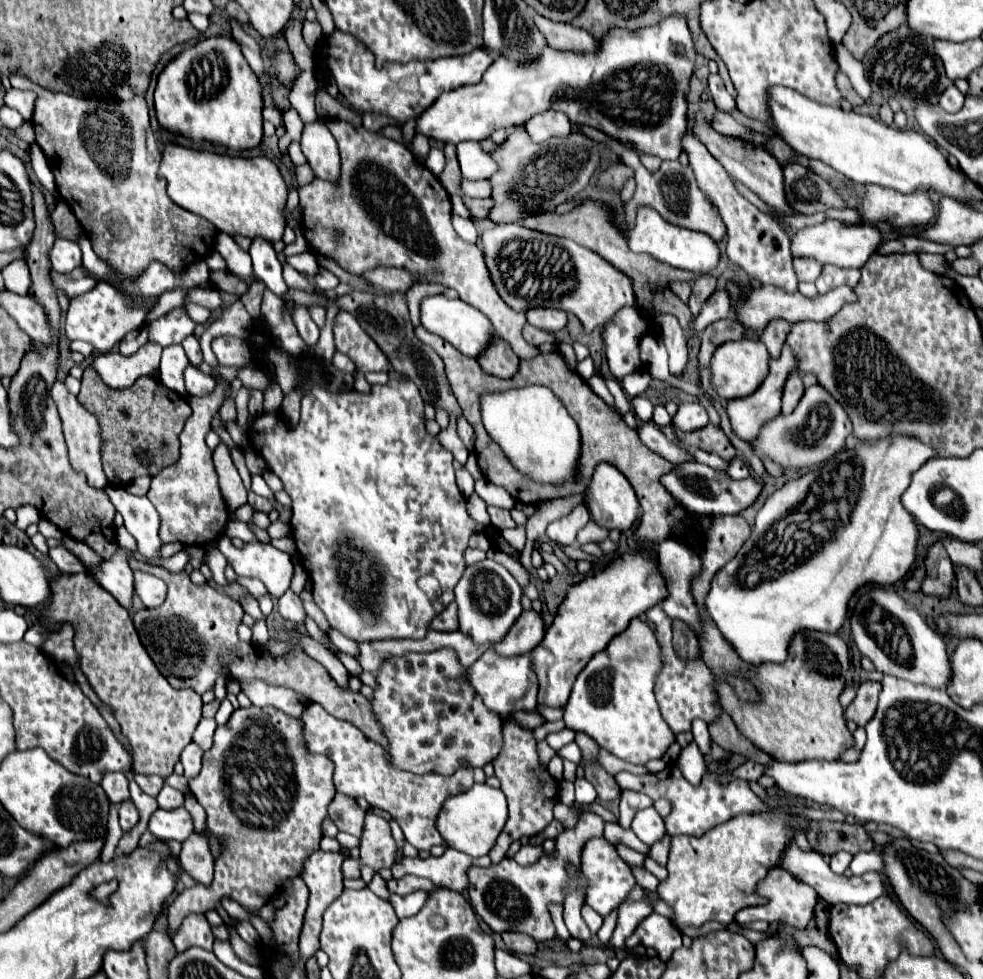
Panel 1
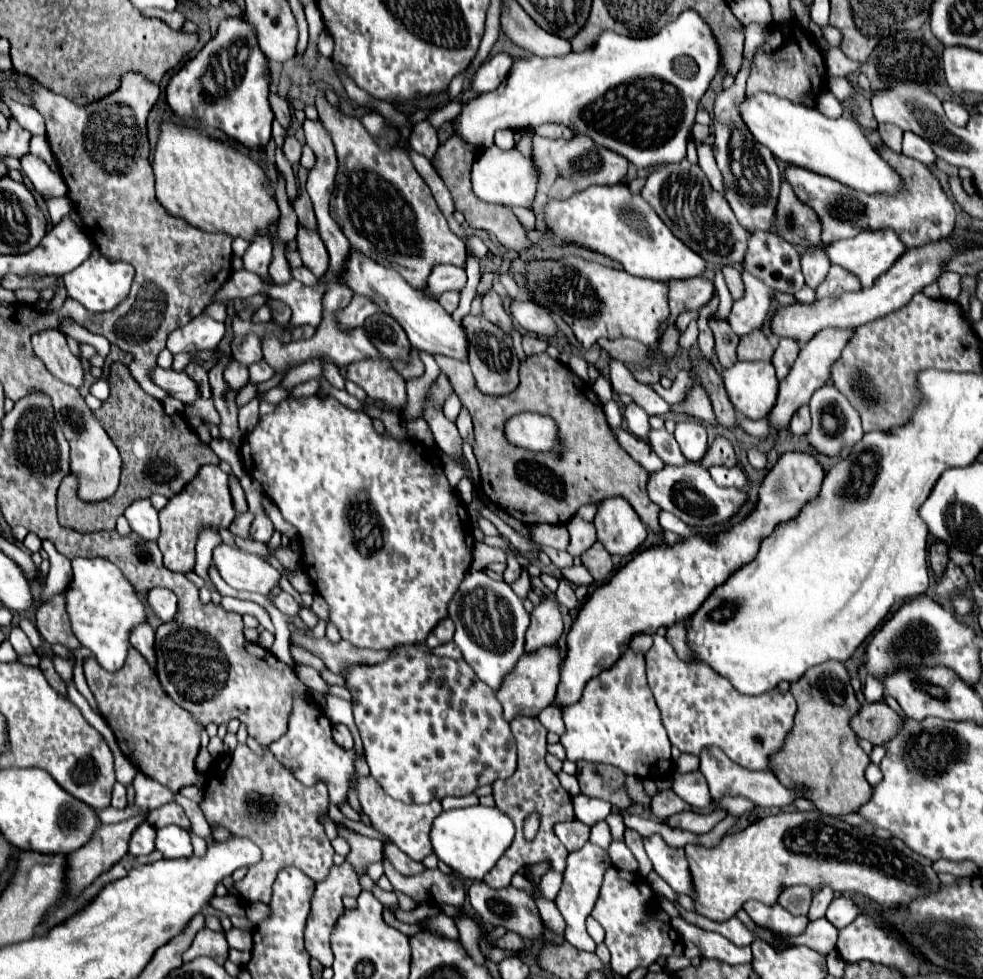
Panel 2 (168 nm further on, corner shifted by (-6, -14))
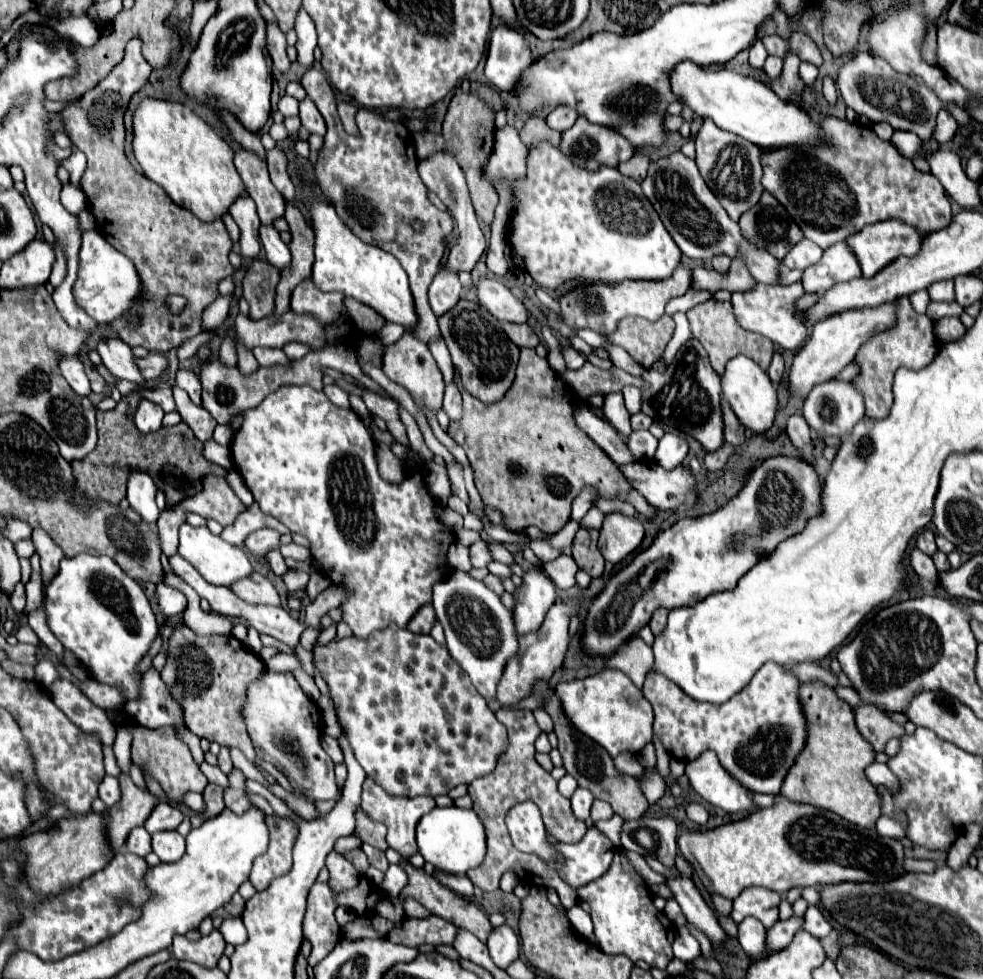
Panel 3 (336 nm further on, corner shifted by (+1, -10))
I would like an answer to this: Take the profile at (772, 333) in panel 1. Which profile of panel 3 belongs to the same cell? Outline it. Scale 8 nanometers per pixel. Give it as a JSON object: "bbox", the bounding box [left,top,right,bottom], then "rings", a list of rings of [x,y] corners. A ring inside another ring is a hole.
{"bbox":[767,352,785,386],"rings":[[[779,352],[773,354],[773,360],[771,360],[771,366],[767,368],[767,374],[771,378],[771,382],[777,386],[781,380],[783,380],[783,372],[785,372],[785,364],[783,364],[783,356]]]}

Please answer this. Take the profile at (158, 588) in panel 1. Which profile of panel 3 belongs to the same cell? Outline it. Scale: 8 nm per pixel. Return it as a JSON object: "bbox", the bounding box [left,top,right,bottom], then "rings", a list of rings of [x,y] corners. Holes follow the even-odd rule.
{"bbox":[157,584,187,616],"rings":[[[157,584],[157,602],[165,616],[175,616],[187,608],[185,594],[165,584]]]}

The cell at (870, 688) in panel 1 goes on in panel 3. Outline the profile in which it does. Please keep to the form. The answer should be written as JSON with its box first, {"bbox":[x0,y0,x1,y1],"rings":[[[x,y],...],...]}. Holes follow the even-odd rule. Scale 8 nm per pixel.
{"bbox":[855,706,905,752],"rings":[[[859,706],[855,708],[855,722],[861,736],[879,752],[885,752],[885,744],[891,738],[901,738],[905,728],[893,722],[885,712],[879,712],[877,706]]]}

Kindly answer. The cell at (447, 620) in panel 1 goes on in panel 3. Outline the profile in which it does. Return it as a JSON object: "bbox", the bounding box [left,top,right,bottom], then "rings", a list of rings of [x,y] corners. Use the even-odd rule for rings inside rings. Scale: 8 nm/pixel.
{"bbox":[407,602,435,634],"rings":[[[429,602],[427,606],[423,606],[423,610],[419,610],[419,614],[415,614],[415,618],[411,618],[411,622],[407,624],[407,630],[415,634],[429,634],[429,630],[433,628],[433,622],[435,622],[435,610]]]}

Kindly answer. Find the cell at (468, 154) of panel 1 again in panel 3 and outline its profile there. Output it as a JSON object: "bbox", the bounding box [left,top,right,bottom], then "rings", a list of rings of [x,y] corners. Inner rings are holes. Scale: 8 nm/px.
{"bbox":[485,126,529,182],"rings":[[[505,126],[497,130],[495,148],[485,166],[485,176],[491,182],[499,182],[499,180],[513,182],[517,176],[523,176],[525,172],[527,152],[529,150],[521,142],[517,128]]]}

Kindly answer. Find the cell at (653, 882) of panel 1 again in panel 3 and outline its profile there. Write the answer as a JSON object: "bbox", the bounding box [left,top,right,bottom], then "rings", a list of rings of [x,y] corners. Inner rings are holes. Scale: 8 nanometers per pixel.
{"bbox":[739,918,765,956],"rings":[[[745,918],[739,924],[739,944],[749,956],[761,956],[765,952],[765,926],[755,918]]]}

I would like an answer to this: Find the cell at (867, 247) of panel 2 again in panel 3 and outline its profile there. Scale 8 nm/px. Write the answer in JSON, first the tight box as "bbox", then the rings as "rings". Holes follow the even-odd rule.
{"bbox":[847,220,925,278],"rings":[[[887,220],[887,222],[877,222],[877,224],[871,224],[871,226],[865,226],[861,232],[849,236],[847,238],[847,244],[855,252],[859,264],[861,264],[863,276],[865,278],[871,278],[871,274],[877,274],[879,270],[883,270],[883,266],[887,266],[887,262],[893,262],[893,258],[917,254],[923,238],[925,238],[925,234],[919,234],[915,230],[915,226],[911,228],[905,222]]]}

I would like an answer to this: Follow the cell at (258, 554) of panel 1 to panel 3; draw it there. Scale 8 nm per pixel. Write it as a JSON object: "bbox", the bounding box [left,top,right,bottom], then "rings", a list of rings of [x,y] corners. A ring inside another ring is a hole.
{"bbox":[177,522,253,586],"rings":[[[185,522],[179,528],[177,554],[181,558],[185,558],[189,564],[193,564],[207,582],[219,584],[219,586],[229,586],[239,578],[247,578],[247,574],[251,574],[251,570],[253,570],[251,562],[249,562],[249,556],[241,548],[225,542],[221,536],[211,534],[207,526],[191,526],[191,524]]]}

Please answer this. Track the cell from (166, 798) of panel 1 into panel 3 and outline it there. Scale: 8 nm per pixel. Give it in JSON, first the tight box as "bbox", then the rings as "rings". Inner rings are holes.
{"bbox":[145,802,183,834],"rings":[[[159,802],[155,806],[155,810],[151,812],[151,816],[145,822],[145,828],[155,834],[155,832],[163,832],[163,830],[177,830],[177,826],[183,822],[183,814],[181,810],[177,810],[175,806],[169,806],[167,802]]]}

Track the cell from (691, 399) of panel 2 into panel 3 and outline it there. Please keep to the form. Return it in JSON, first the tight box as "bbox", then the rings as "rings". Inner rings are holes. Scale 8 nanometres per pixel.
{"bbox":[641,338,723,452],"rings":[[[691,338],[675,356],[675,362],[659,378],[657,370],[645,370],[641,374],[643,382],[649,384],[641,392],[641,412],[653,418],[657,424],[665,424],[671,430],[685,432],[695,438],[705,452],[717,450],[723,444],[723,412],[721,412],[721,380],[719,374],[711,368],[705,348],[699,340]]]}

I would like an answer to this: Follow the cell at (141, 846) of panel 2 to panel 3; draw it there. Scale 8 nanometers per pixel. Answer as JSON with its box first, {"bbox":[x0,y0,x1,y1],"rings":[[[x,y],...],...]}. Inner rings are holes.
{"bbox":[125,828,151,856],"rings":[[[145,828],[131,830],[131,834],[125,842],[125,850],[133,852],[137,856],[147,856],[151,852],[151,834]]]}

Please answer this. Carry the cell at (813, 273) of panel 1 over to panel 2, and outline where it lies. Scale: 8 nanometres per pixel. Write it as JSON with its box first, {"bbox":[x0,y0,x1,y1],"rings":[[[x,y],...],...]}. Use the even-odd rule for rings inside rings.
{"bbox":[802,250,830,290],"rings":[[[822,250],[802,256],[802,272],[806,278],[806,286],[810,286],[812,290],[816,290],[816,286],[820,286],[826,280],[828,270],[830,270],[830,262]]]}

